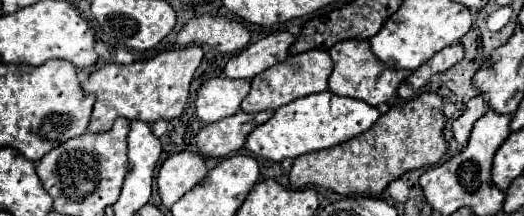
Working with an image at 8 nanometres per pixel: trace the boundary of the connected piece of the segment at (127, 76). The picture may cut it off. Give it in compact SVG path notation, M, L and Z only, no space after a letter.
M187 46L181 50L167 50L149 60L139 60L133 64L105 64L95 70L85 82L83 90L97 96L93 106L89 132L107 132L111 130L115 118L123 116L127 120L171 120L181 116L189 98L189 84L195 70L203 60L201 46Z

